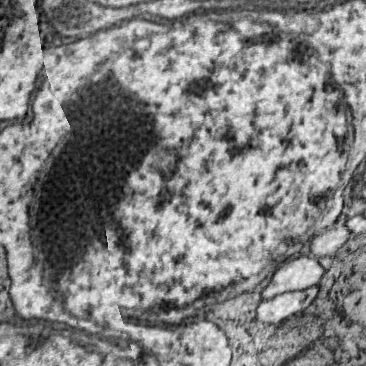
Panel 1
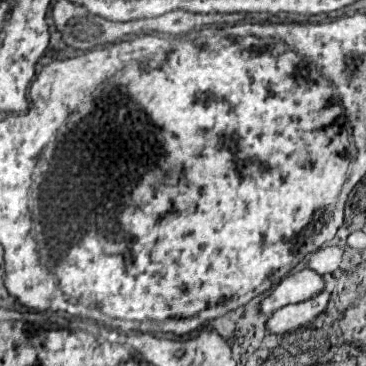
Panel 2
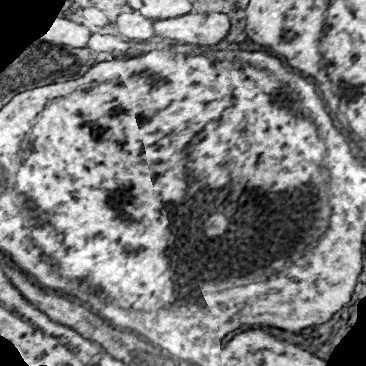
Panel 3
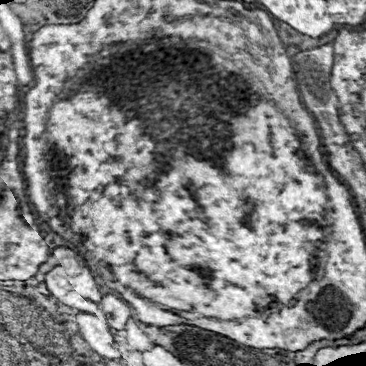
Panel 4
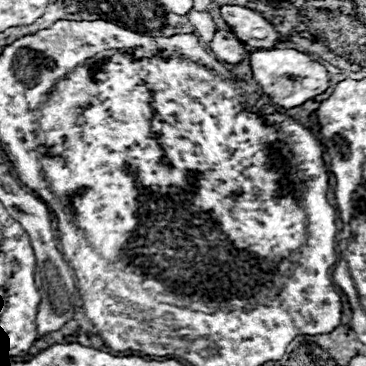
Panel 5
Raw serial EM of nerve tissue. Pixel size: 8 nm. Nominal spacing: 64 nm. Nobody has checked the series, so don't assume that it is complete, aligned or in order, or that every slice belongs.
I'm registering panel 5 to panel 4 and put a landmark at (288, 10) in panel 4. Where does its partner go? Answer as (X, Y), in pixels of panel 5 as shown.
(87, 363)

